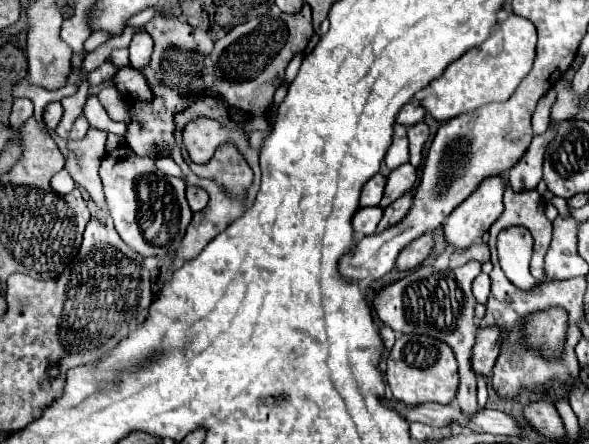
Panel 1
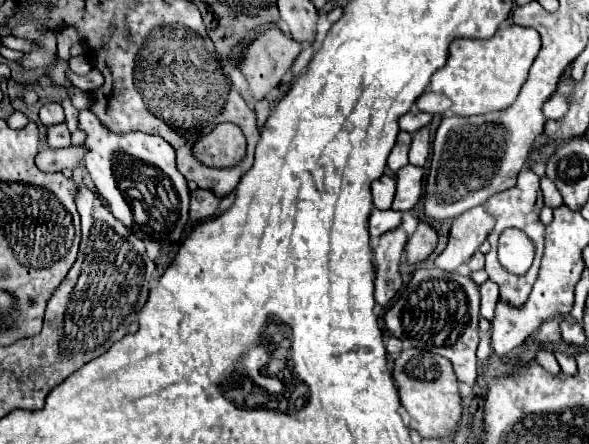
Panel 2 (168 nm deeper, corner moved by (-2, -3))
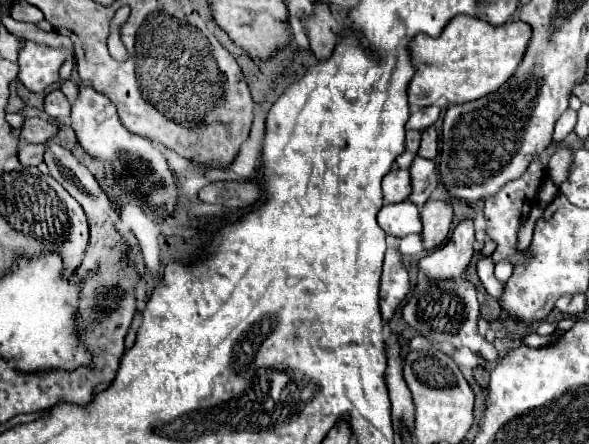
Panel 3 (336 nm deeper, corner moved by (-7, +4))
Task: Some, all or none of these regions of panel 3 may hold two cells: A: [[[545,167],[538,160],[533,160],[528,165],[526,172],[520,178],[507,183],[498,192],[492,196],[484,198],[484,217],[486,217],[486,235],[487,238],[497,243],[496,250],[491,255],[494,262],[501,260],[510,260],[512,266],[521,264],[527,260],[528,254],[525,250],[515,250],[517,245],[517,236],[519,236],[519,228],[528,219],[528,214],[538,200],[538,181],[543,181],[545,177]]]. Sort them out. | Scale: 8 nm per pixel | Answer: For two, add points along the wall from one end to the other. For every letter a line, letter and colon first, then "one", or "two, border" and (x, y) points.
A: one

